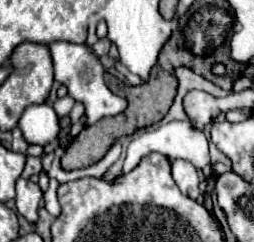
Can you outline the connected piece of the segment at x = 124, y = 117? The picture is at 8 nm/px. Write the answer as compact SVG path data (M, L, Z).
M169 41L169 47L165 47L165 49L161 51L159 61L157 61L157 65L155 65L153 71L151 71L149 81L145 81L145 83L139 85L139 87L131 87L127 111L123 111L123 113L115 115L115 117L103 117L103 119L99 119L95 125L85 127L85 129L75 137L75 141L69 145L69 149L67 149L65 155L61 157L61 167L63 167L65 171L81 169L81 167L89 167L89 165L97 163L99 159L105 157L105 153L111 149L111 145L113 145L119 137L131 135L131 133L135 133L135 131L141 129L141 127L149 127L149 125L153 125L153 123L159 123L159 121L165 117L165 113L169 111L169 105L173 103L173 97L177 95L177 77L173 77L173 69L175 69L177 65L185 65L185 61L183 61L183 59L185 59L185 57L183 57L183 55L185 55L183 49L181 49L181 55L177 57L179 47L173 47L173 45L175 45L175 43Z

